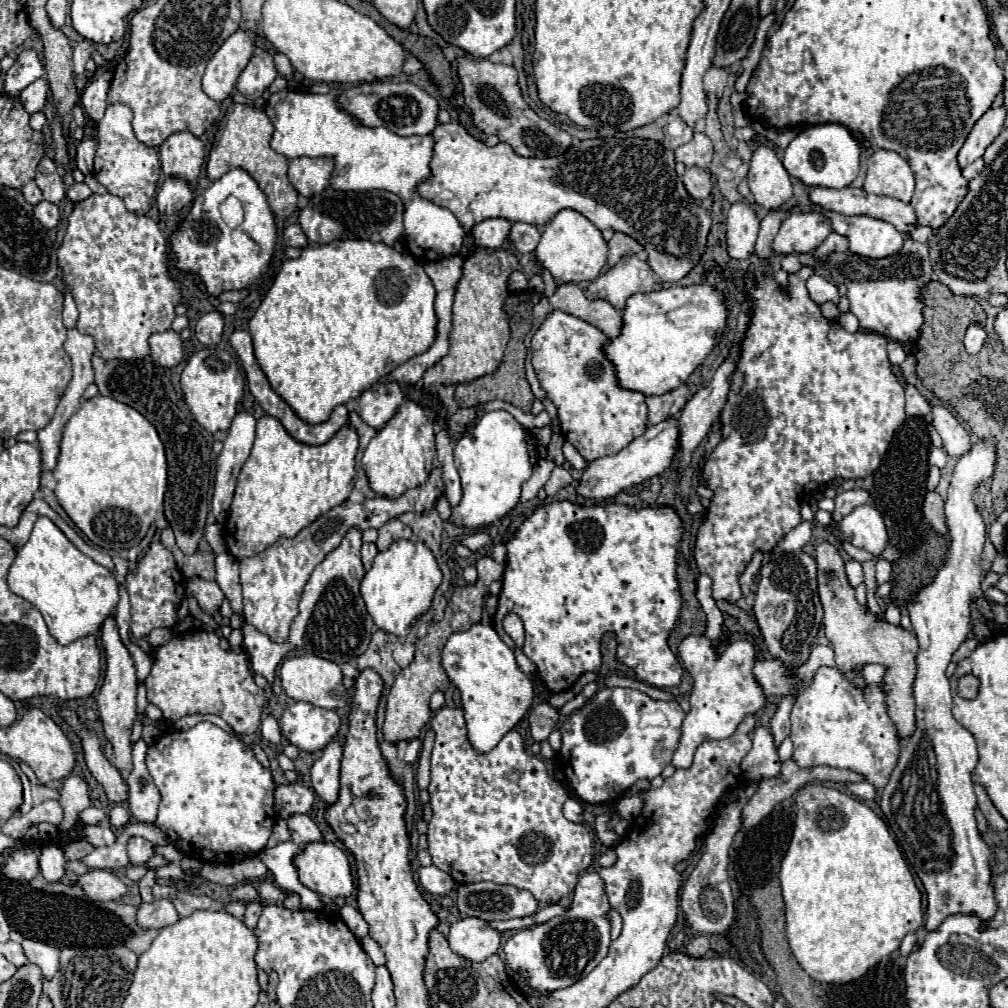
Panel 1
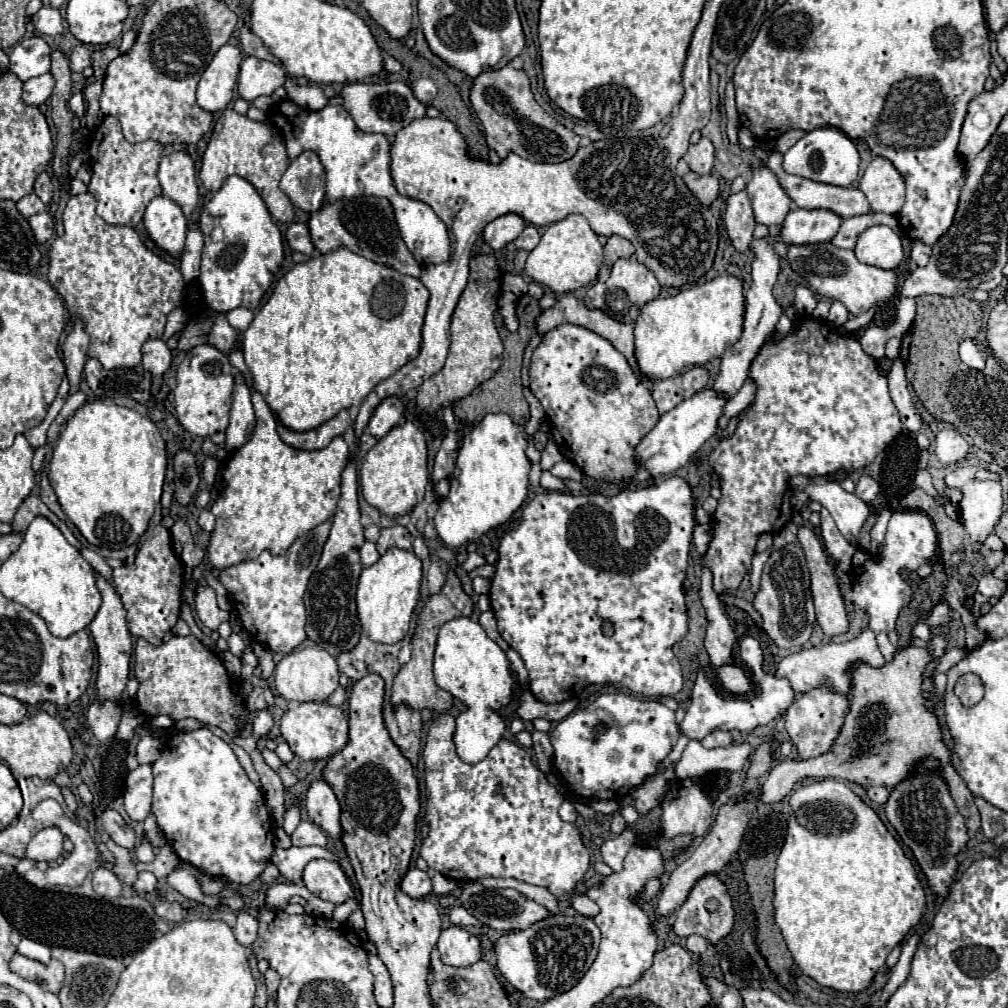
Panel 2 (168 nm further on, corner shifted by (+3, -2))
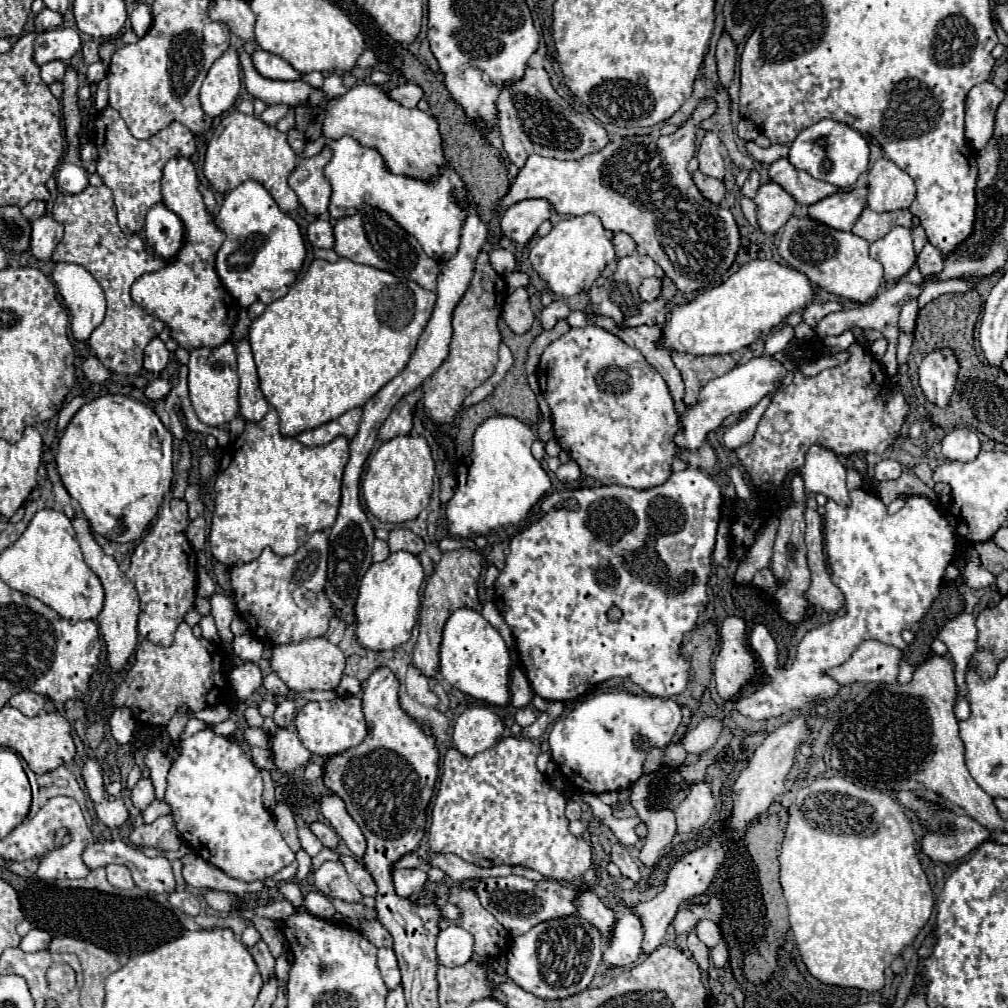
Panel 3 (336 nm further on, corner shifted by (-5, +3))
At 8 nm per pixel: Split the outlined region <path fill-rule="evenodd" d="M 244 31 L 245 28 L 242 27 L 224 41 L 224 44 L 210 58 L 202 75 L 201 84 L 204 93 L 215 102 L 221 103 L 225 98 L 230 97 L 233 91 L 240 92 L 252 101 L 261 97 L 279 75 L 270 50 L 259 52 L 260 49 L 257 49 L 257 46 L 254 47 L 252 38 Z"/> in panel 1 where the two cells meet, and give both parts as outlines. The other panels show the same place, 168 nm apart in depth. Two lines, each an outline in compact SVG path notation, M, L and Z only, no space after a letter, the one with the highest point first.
M242 27L224 41L210 58L202 75L204 93L215 102L221 103L233 94L238 77L257 49L252 44L252 38L244 31Z
M256 49L253 53L235 86L235 91L240 92L250 101L261 97L279 75L270 50L267 49L267 52L259 52L259 50Z

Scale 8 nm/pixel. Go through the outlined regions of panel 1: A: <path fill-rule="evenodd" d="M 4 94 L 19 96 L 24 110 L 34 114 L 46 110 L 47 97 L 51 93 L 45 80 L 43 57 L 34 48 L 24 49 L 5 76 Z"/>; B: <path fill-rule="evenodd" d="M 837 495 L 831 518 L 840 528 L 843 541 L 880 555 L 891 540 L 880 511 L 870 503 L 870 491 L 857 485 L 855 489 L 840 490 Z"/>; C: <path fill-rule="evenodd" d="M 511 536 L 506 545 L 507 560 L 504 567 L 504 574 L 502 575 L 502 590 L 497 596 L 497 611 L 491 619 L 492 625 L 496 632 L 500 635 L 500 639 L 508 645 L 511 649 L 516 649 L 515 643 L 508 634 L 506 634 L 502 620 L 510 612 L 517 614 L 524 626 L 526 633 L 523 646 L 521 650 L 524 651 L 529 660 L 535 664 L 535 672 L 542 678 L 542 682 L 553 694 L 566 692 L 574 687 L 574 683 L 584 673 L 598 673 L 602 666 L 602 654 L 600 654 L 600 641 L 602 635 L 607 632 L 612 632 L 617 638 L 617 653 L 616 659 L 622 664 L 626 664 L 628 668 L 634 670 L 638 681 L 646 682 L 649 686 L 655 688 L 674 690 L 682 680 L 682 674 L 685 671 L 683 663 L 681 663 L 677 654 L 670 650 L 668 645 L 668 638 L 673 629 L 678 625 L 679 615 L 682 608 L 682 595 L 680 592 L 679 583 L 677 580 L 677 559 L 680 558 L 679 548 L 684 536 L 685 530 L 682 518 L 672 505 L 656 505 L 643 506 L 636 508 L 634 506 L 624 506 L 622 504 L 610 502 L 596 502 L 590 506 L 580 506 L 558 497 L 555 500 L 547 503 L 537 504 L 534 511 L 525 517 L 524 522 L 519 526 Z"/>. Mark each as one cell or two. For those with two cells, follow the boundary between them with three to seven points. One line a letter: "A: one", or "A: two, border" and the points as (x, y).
A: two, border (44, 77), (38, 77), (32, 81), (19, 95)
B: two, border (870, 503), (856, 506), (838, 524)
C: one

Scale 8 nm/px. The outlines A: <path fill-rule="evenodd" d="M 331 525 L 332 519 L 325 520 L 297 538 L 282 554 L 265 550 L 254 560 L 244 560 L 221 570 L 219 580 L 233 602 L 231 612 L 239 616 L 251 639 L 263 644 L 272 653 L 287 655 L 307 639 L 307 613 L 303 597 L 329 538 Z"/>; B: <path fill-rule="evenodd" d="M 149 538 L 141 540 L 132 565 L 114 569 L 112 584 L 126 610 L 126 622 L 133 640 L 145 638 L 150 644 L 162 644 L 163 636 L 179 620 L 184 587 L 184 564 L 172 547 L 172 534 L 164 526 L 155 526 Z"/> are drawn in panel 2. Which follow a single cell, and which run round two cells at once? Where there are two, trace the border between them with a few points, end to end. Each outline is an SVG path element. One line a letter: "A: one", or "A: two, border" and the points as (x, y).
A: one
B: one

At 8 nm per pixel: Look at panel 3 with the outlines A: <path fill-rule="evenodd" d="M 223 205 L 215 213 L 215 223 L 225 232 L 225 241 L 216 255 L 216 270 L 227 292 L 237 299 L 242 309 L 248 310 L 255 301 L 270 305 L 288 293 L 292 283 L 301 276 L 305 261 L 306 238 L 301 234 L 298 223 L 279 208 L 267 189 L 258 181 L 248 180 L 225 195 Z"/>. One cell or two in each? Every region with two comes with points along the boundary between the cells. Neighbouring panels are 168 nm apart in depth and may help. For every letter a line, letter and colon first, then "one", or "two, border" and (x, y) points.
A: one

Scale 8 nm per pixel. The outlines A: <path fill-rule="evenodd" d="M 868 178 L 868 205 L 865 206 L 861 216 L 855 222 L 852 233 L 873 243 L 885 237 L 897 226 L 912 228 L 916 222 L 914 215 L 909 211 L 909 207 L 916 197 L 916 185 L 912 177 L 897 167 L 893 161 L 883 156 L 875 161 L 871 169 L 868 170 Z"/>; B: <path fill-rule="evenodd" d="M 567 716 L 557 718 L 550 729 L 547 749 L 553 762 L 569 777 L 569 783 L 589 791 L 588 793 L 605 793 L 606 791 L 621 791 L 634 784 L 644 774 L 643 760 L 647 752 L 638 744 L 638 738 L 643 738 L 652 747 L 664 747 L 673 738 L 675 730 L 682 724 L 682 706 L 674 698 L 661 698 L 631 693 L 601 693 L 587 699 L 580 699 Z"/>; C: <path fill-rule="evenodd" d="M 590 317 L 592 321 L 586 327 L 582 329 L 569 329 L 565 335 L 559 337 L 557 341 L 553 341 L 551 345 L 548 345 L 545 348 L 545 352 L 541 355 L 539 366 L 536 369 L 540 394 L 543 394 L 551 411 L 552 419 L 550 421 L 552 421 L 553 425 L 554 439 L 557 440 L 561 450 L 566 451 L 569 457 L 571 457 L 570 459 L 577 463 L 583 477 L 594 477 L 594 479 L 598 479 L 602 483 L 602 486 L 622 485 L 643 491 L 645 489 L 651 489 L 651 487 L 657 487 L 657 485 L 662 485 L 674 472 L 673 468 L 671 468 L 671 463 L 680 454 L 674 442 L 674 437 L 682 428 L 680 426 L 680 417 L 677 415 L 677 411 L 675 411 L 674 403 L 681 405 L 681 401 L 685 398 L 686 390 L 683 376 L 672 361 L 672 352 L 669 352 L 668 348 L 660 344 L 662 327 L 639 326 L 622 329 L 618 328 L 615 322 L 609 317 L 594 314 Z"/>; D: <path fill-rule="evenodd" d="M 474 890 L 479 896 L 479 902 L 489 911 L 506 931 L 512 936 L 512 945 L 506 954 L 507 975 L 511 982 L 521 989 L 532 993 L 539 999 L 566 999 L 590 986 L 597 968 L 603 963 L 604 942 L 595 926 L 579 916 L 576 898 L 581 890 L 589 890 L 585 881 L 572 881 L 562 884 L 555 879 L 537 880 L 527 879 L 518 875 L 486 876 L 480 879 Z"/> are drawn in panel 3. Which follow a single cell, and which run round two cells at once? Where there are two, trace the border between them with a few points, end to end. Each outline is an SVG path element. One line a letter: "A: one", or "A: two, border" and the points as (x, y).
A: two, border (866, 207), (876, 212), (908, 208)
B: one
C: two, border (591, 323), (606, 328), (630, 346), (636, 348), (661, 375), (674, 402)
D: two, border (578, 916), (570, 915), (550, 918), (539, 922), (524, 933), (512, 938)

